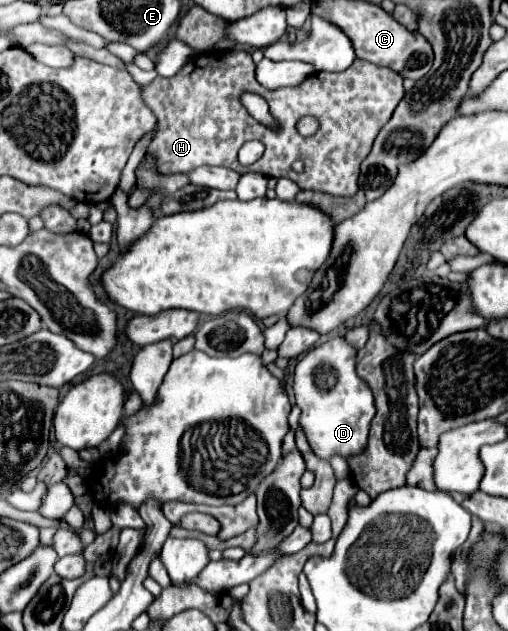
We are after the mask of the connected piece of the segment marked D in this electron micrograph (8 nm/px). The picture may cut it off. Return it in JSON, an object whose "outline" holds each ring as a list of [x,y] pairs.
{"outline":[[[332,337],[330,341],[310,349],[296,365],[294,373],[294,395],[296,395],[296,405],[300,407],[300,427],[314,451],[316,457],[330,461],[330,457],[340,455],[344,459],[360,455],[364,447],[368,445],[368,431],[370,431],[370,421],[374,417],[374,395],[368,383],[358,377],[356,373],[356,349],[348,345],[344,337]]]}

